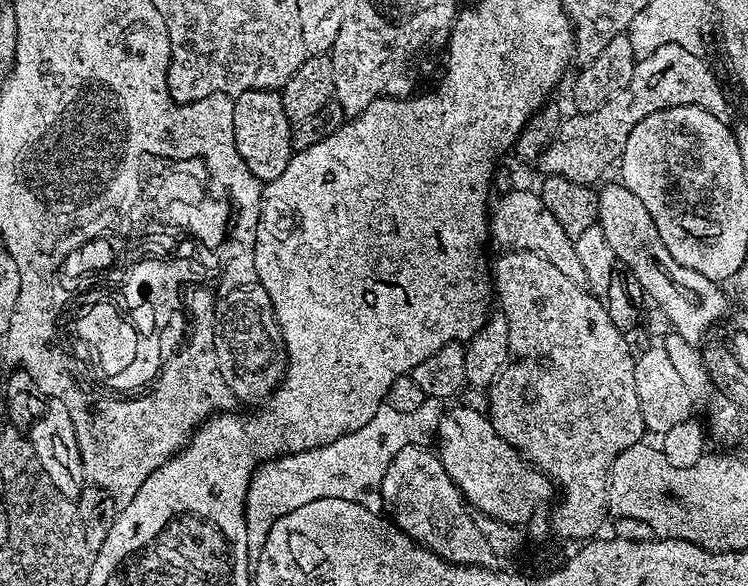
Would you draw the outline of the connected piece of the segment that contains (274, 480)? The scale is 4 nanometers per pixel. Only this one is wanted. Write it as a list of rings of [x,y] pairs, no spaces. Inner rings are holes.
[[[425,398],[413,413],[385,406],[374,414],[374,418],[370,418],[370,422],[366,422],[366,426],[326,446],[305,452],[290,452],[261,464],[254,477],[258,488],[260,484],[260,508],[248,506],[244,509],[249,557],[262,554],[266,534],[270,534],[278,518],[286,518],[290,510],[298,510],[298,506],[306,506],[306,502],[318,502],[318,498],[346,498],[346,502],[355,504],[379,505],[382,478],[390,462],[394,462],[396,455],[407,444],[431,445],[437,439],[441,415],[441,401],[431,398]]]

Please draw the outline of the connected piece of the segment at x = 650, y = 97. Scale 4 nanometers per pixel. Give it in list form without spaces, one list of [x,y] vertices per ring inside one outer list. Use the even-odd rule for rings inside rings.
[[[664,43],[650,54],[637,59],[630,82],[610,96],[592,112],[573,113],[559,123],[558,133],[541,153],[541,173],[560,176],[579,184],[593,185],[602,172],[619,157],[623,139],[642,118],[679,105],[698,105],[719,121],[731,121],[726,96],[711,68],[699,53],[686,50],[677,43]]]

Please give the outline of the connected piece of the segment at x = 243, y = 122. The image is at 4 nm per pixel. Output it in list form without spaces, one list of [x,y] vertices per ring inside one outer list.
[[[246,90],[232,101],[234,106],[234,142],[238,154],[242,154],[242,162],[246,162],[248,172],[263,182],[278,178],[282,170],[290,162],[293,150],[291,134],[294,125],[286,118],[286,110],[282,110],[282,98],[279,91]]]

